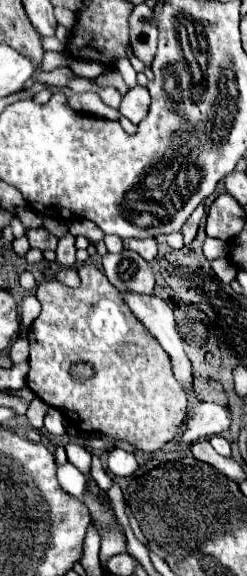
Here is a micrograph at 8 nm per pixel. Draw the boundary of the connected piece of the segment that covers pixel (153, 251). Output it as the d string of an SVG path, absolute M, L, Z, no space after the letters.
M127 238L123 240L123 246L127 250L137 252L141 258L145 258L147 262L151 262L157 256L157 242L155 238L145 238L145 240L137 240L137 238Z

